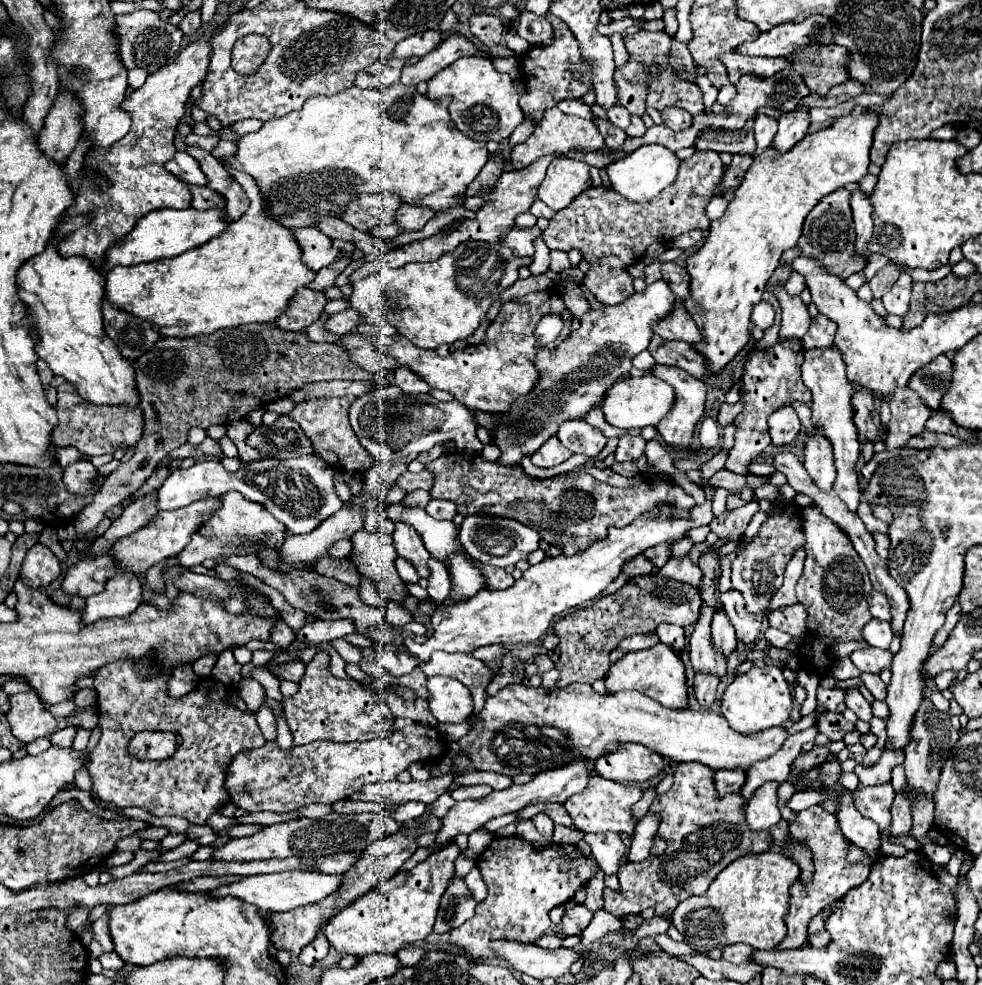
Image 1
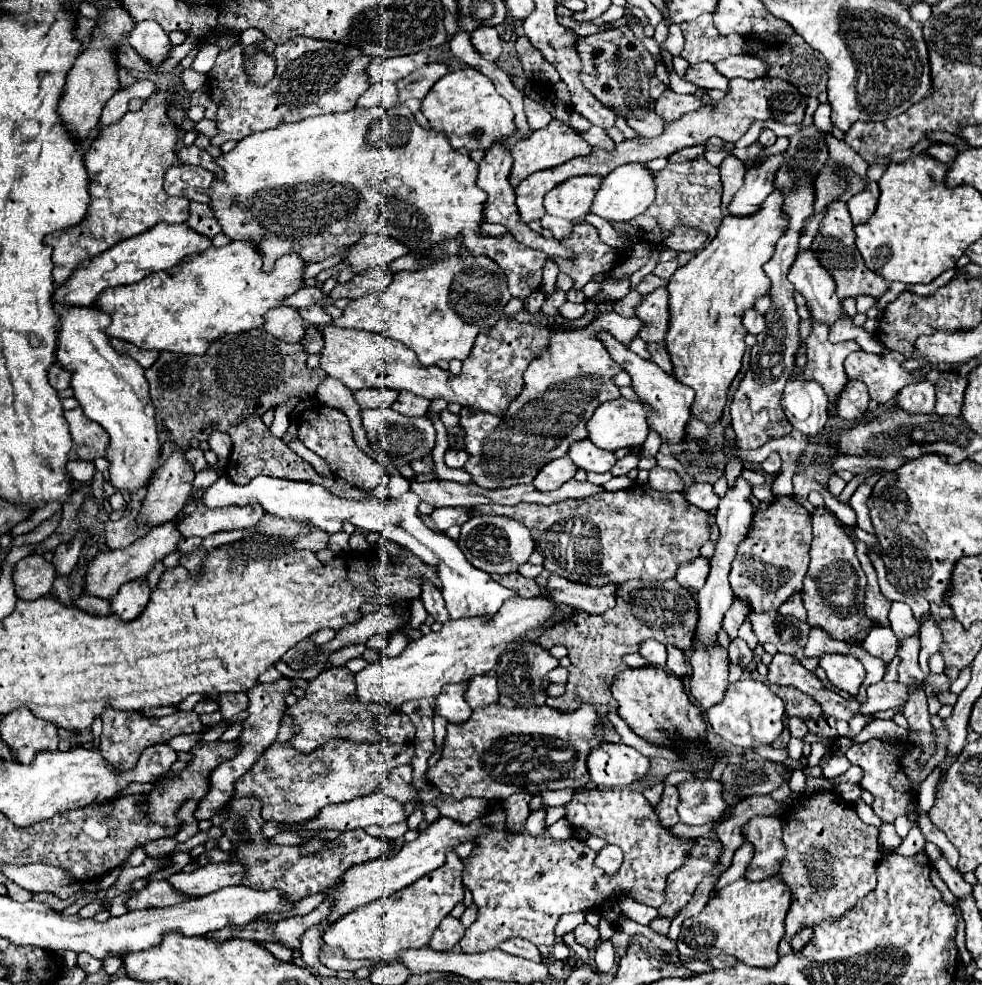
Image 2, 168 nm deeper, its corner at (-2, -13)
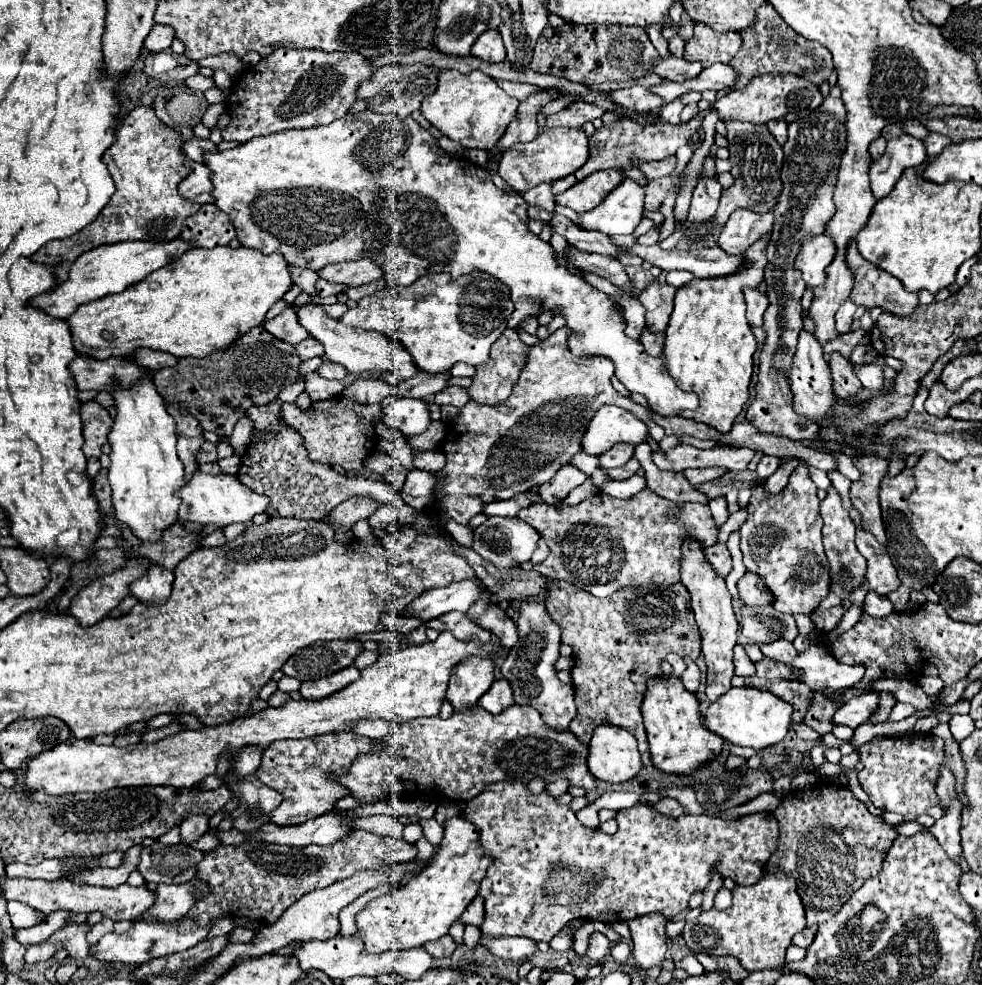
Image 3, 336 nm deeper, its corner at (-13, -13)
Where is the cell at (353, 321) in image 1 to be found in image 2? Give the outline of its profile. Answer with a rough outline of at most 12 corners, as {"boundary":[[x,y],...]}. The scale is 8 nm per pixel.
{"boundary":[[308,327],[302,347],[308,355],[322,351],[324,339],[318,329]]}

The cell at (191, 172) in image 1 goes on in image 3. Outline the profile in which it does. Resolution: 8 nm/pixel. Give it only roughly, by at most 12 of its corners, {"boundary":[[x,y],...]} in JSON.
{"boundary":[[197,163],[179,183],[179,195],[213,203],[211,171]]}

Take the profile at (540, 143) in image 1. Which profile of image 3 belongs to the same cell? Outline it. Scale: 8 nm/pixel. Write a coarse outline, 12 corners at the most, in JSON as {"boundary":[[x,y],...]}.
{"boundary":[[545,129],[509,149],[499,175],[517,193],[575,173],[583,129]]}

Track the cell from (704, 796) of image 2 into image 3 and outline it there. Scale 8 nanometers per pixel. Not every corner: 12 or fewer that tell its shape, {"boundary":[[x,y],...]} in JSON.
{"boundary":[[673,797],[655,803],[661,813],[671,817],[685,815],[683,807]]}

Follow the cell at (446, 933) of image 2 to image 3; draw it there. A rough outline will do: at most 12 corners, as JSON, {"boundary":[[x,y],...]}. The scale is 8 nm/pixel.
{"boundary":[[451,935],[439,937],[425,945],[433,957],[451,955],[455,939]]}

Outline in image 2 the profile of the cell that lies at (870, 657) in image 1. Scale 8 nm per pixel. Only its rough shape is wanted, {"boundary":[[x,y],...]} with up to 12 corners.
{"boundary":[[822,655],[818,667],[836,689],[858,695],[866,677],[852,655]]}

